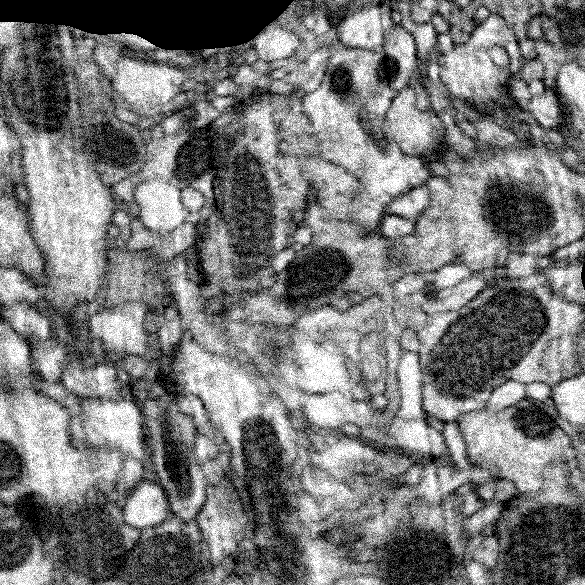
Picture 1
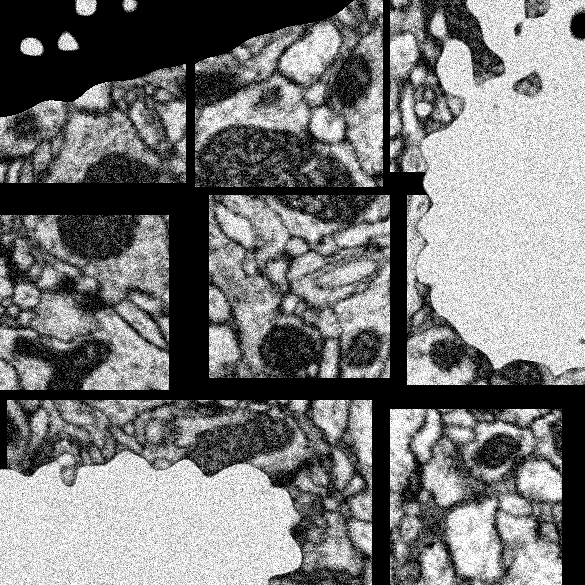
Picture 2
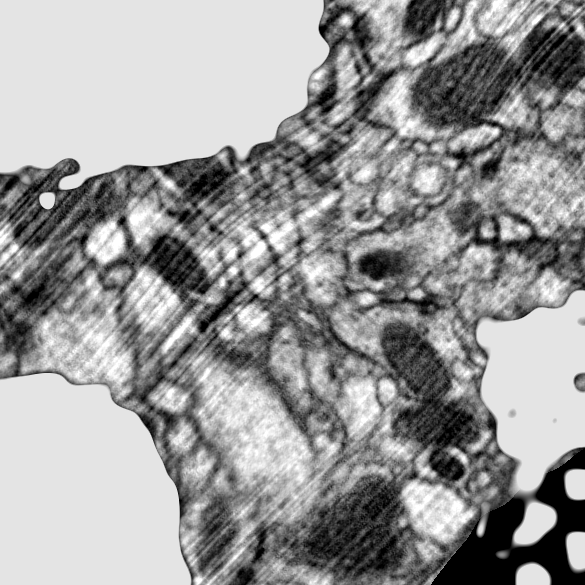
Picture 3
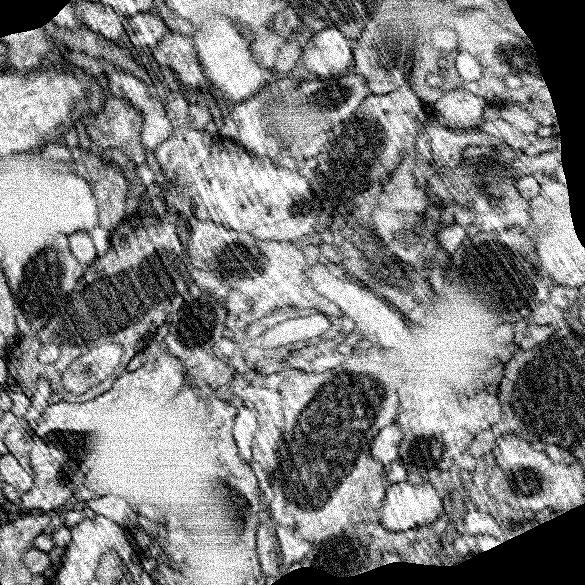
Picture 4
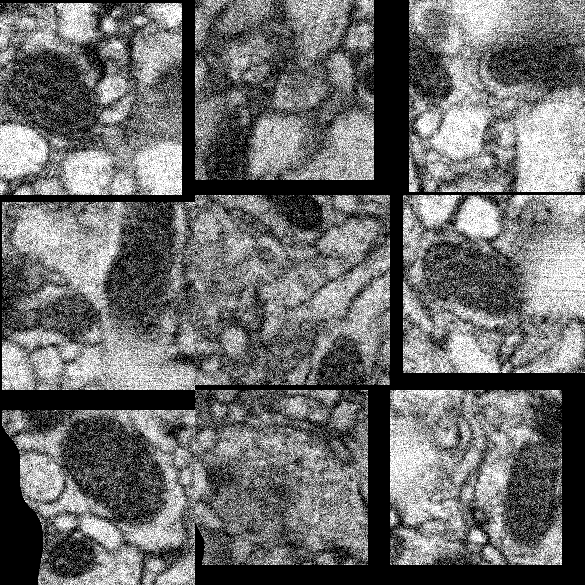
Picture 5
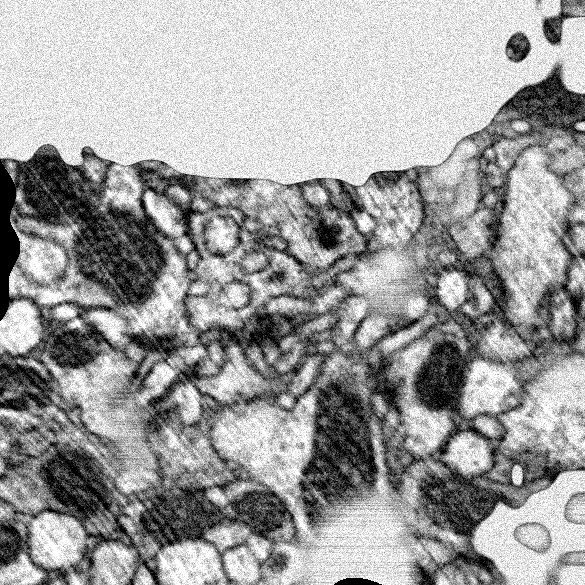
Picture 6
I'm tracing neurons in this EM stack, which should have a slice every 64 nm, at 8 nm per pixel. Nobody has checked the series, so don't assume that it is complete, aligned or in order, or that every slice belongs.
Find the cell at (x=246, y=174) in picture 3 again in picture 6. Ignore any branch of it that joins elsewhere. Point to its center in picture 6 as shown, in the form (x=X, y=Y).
(x=304, y=379)

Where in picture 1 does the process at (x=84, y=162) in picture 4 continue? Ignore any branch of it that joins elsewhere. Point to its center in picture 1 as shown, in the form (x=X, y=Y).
(x=173, y=243)

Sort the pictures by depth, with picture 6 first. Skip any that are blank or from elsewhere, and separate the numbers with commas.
6, 3, 5, 1, 2, 4

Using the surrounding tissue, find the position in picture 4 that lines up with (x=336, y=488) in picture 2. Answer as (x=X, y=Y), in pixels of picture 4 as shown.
(x=162, y=185)

